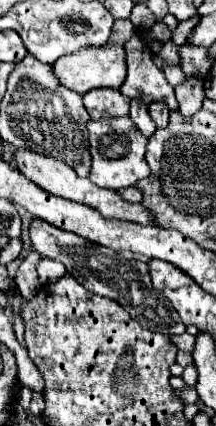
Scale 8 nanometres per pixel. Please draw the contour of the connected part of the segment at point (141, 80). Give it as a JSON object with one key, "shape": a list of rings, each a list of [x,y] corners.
{"shape":[[[136,31],[124,49],[128,73],[120,87],[120,93],[130,99],[142,99],[146,105],[162,101],[171,111],[177,110],[178,102],[174,88],[166,81],[160,69],[152,63],[152,51],[144,35]]]}

